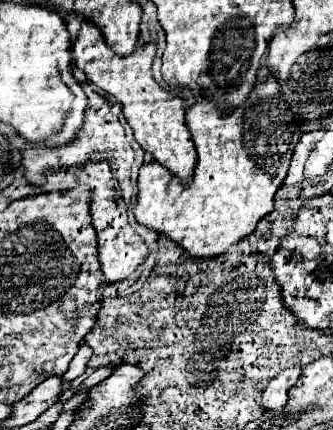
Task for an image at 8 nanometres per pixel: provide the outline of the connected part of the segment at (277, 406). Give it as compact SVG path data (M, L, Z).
M291 367L277 377L273 377L267 385L267 389L261 395L261 407L265 411L281 411L287 403L287 391L301 375L301 367Z

